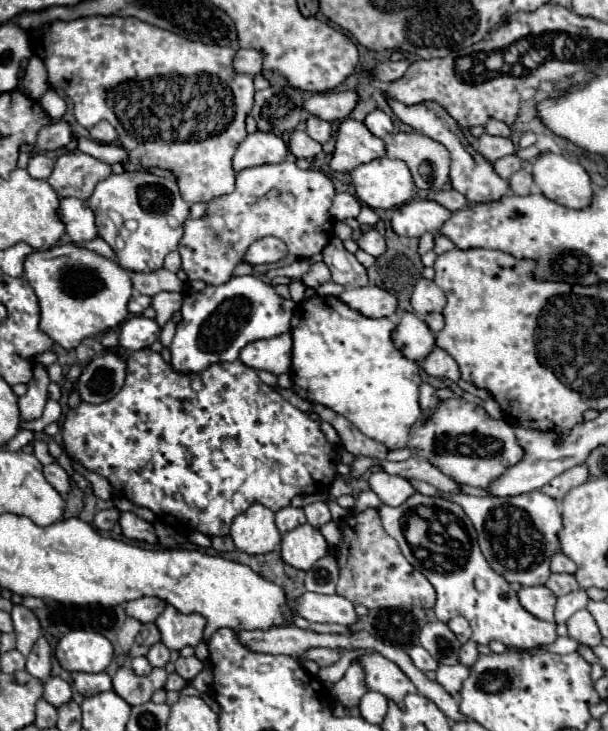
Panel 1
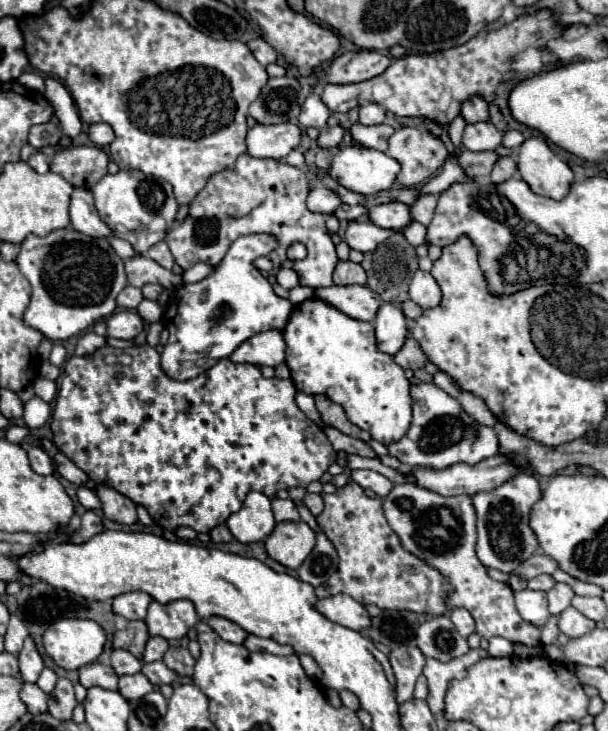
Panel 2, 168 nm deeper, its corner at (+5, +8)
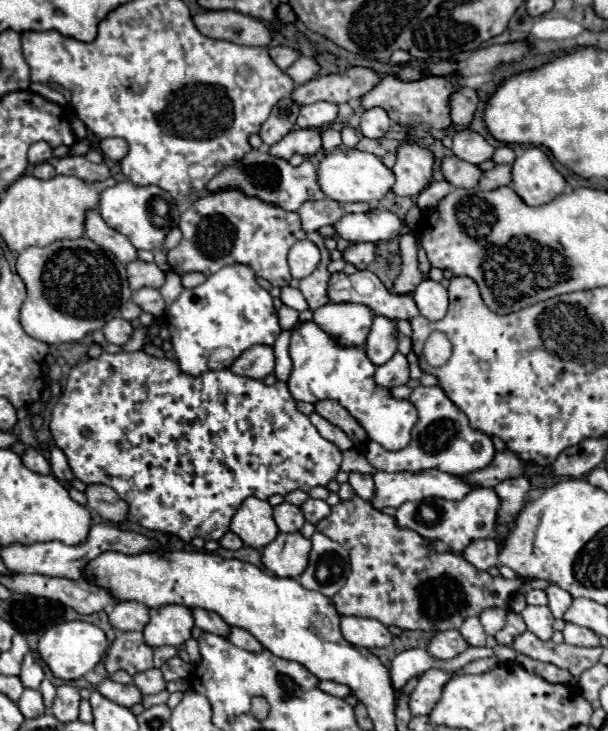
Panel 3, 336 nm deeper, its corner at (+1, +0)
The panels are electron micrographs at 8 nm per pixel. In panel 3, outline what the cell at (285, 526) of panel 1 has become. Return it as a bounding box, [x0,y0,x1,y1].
[274,502,306,532]

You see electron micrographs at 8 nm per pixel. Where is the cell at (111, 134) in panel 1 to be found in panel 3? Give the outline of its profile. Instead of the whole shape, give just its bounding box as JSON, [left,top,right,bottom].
[100,138,128,160]

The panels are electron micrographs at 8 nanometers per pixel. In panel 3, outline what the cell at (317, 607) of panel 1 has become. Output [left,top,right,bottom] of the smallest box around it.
[342,616,392,648]

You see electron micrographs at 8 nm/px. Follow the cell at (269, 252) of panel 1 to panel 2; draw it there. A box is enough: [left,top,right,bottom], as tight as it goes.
[160,234,292,378]

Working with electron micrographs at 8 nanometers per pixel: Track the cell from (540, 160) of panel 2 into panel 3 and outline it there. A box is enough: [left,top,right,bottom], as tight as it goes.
[512,146,566,206]

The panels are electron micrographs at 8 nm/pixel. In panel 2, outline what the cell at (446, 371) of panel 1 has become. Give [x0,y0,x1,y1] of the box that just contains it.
[394,336,428,370]

